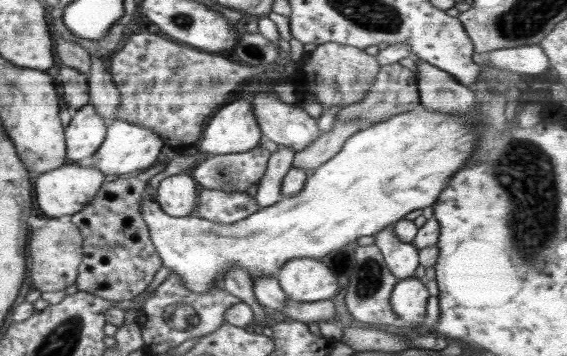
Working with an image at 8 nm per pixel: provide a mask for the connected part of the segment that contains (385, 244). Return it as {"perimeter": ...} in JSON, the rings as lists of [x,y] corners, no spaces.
{"perimeter":[[[393,225],[374,235],[374,245],[381,251],[387,267],[398,280],[413,277],[419,267],[418,251],[411,243],[399,242],[393,233]]]}

